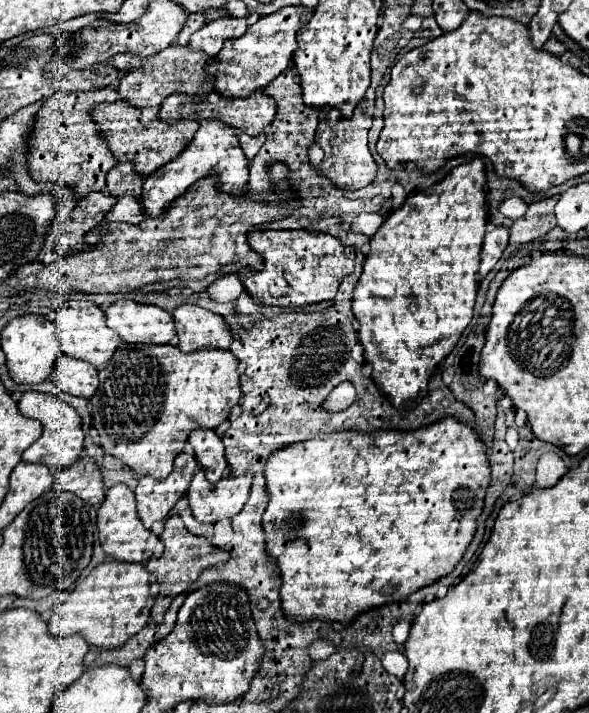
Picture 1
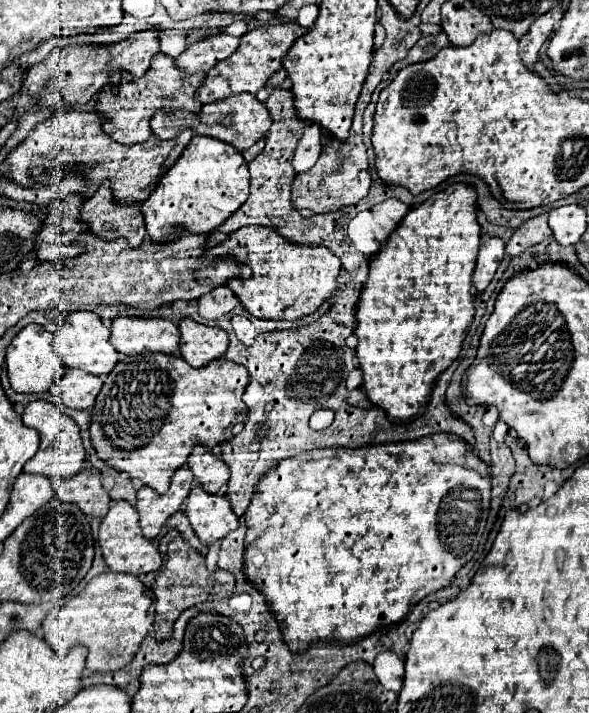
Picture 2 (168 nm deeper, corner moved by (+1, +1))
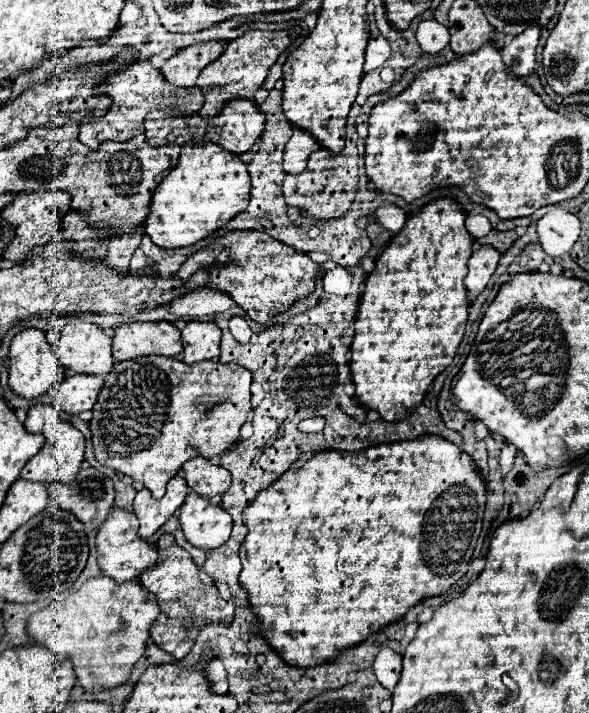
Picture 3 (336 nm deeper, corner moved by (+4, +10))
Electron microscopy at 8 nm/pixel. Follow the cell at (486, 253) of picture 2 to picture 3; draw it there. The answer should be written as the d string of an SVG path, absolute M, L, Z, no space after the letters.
M480 246L478 250L474 250L474 254L468 262L470 270L464 280L464 286L470 296L482 294L482 290L486 288L490 276L494 274L494 270L498 266L498 260L500 260L500 252L492 246Z

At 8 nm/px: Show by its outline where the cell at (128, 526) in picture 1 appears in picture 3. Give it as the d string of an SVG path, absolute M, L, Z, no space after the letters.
M112 508L106 522L100 526L96 536L96 552L98 552L98 566L104 576L110 576L116 582L136 580L146 568L158 562L158 552L148 542L138 538L138 518L134 512Z

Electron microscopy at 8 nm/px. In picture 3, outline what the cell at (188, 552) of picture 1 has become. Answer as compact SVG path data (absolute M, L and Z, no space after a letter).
M162 534L158 544L158 562L156 566L148 568L140 578L138 584L146 588L150 594L156 596L156 602L160 606L160 614L154 620L150 628L150 638L160 646L164 652L172 654L176 660L182 660L192 650L192 644L198 638L198 632L206 624L230 624L234 618L234 600L224 600L218 594L216 586L204 586L198 574L198 566L190 558L190 554L180 548L172 534Z

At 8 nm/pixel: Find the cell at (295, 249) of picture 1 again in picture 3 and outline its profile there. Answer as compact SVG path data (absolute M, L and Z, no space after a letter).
M230 232L212 240L206 248L188 256L178 276L188 280L198 268L206 268L210 274L208 288L226 292L254 322L266 324L272 316L286 312L298 298L314 292L318 264L308 254L274 240L264 232Z

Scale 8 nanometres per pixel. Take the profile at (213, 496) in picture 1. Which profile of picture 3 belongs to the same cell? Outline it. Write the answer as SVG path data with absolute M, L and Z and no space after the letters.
M194 492L188 494L180 508L180 524L186 540L200 550L214 550L226 544L232 532L230 514L210 504L208 498L200 498Z

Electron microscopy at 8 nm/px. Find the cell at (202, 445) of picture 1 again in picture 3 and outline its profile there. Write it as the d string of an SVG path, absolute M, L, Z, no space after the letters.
M194 458L184 464L186 484L202 498L214 498L226 494L230 488L230 472L222 466L214 466L206 458Z

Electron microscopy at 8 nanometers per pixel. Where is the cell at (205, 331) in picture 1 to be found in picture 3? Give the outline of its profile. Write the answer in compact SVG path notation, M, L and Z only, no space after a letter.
M188 322L182 328L182 358L186 364L216 360L220 356L220 328L214 322Z

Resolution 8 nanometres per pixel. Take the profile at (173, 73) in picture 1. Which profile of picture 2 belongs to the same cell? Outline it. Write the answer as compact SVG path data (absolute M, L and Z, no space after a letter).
M157 53L149 71L139 81L121 81L119 85L109 85L107 89L101 89L97 95L97 111L107 115L107 121L103 125L103 131L113 137L117 143L143 143L147 137L151 137L149 121L157 109L183 109L183 111L195 111L199 113L201 103L195 97L197 87L203 83L205 73L183 73L175 65L175 59Z

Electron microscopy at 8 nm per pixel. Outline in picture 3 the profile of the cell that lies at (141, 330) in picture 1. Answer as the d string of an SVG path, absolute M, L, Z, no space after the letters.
M132 322L114 330L114 362L134 360L140 356L170 356L182 352L180 330L170 322Z

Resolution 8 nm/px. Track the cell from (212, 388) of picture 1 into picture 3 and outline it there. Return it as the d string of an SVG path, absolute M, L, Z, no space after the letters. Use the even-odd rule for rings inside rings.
M142 356L138 360L126 360L114 366L114 370L104 376L104 388L100 390L98 404L94 406L94 418L90 420L92 430L92 444L96 460L102 466L116 470L118 474L130 476L132 480L144 484L154 498L162 498L166 492L166 484L170 478L178 474L184 462L202 456L214 458L226 452L232 444L240 442L240 428L248 420L250 412L250 384L252 374L250 370L238 364L224 364L218 360L198 362L198 364L184 364L178 358L166 356ZM200 396L222 396L220 402L212 410L204 410L198 402Z

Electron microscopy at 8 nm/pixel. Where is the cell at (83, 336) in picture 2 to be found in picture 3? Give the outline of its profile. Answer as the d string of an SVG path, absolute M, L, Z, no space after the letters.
M74 318L64 326L56 356L62 368L74 374L108 374L114 366L112 340L104 330L82 318Z

